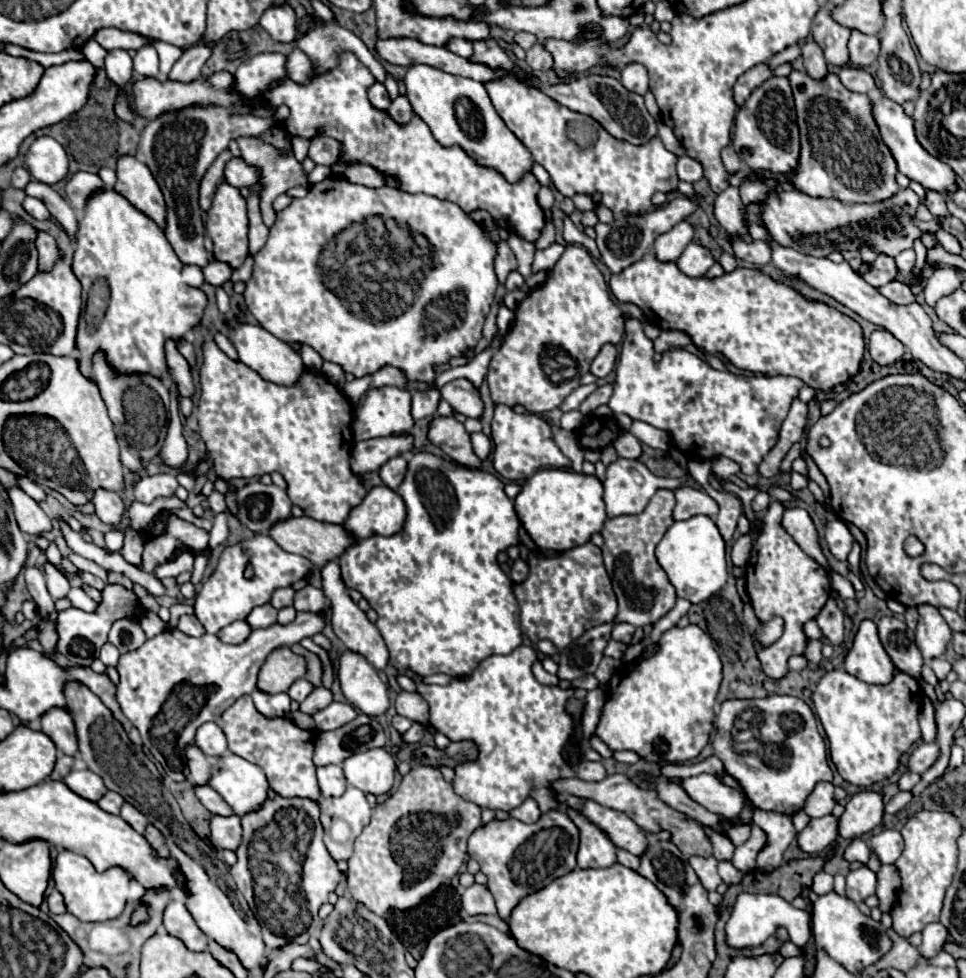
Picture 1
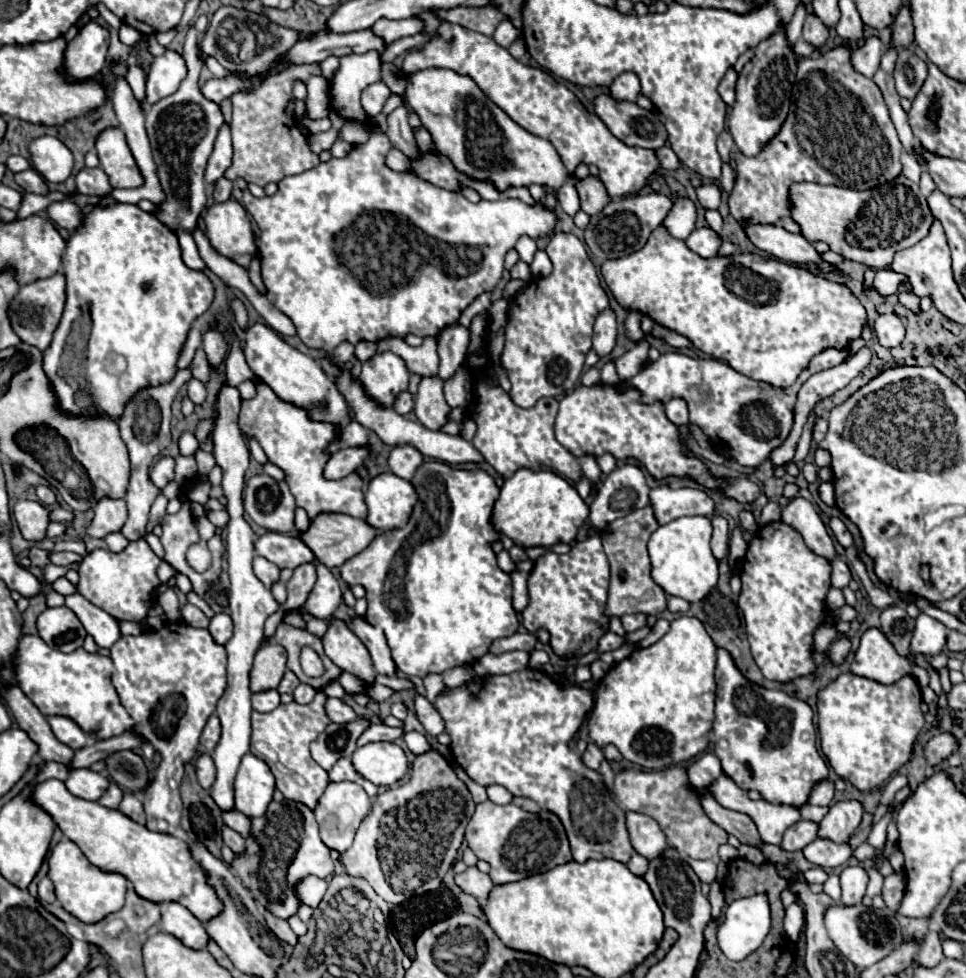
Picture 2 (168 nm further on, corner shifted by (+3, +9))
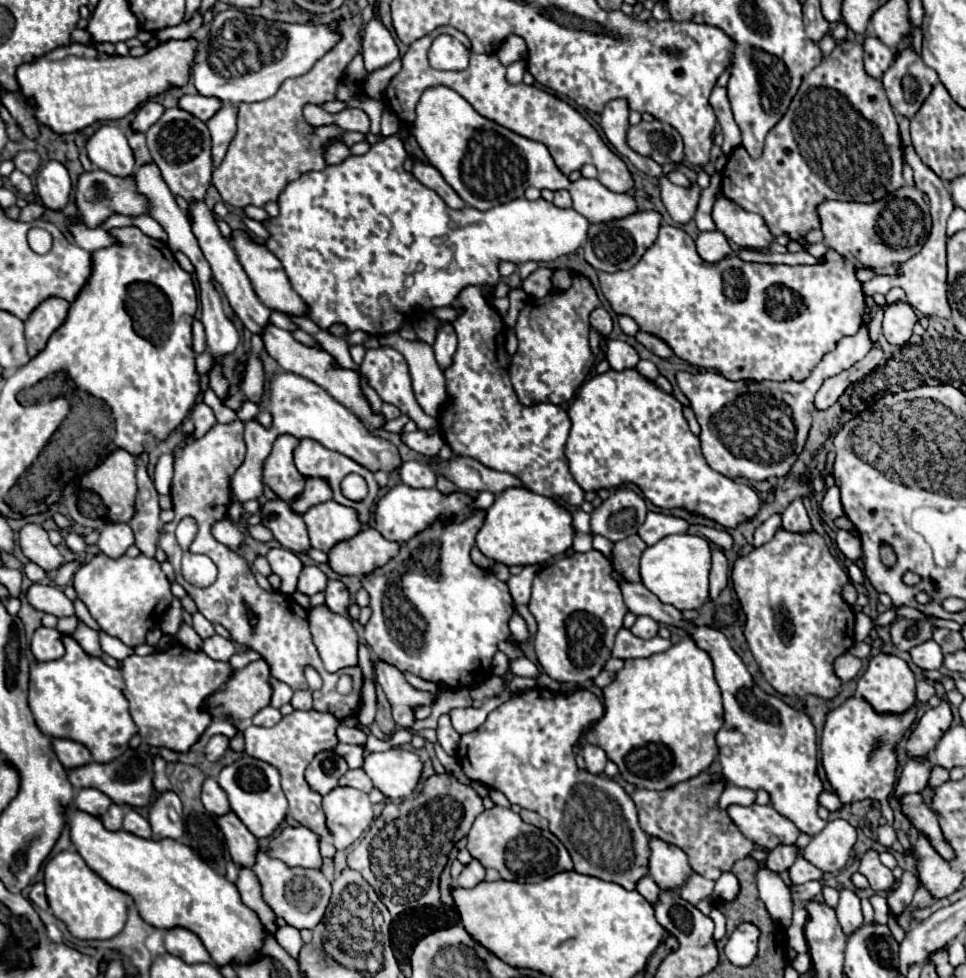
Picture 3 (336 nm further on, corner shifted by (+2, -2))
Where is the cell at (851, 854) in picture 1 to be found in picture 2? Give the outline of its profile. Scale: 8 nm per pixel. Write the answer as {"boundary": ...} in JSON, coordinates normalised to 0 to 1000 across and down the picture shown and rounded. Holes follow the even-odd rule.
{"boundary":[[[846,857],[842,859],[833,869],[833,877],[850,888],[864,888],[864,885],[871,885],[875,883],[879,877],[881,877],[881,865],[879,861],[873,861],[873,863],[866,863],[866,861],[860,861],[860,859],[854,859],[854,857]]]}

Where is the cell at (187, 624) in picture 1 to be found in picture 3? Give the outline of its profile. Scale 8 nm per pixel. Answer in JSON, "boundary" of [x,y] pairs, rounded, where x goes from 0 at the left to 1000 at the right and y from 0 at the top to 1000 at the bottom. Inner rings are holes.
{"boundary":[[[201,627],[199,629],[199,641],[201,641],[201,645],[209,651],[209,653],[215,653],[215,651],[219,651],[224,645],[222,645],[222,639],[209,629],[209,627]]]}

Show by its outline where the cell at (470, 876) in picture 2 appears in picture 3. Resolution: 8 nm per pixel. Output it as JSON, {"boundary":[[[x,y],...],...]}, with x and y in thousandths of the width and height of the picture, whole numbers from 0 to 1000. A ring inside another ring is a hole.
{"boundary":[[[489,878],[484,884],[480,884],[478,893],[472,899],[472,905],[476,905],[476,907],[491,907],[497,901],[501,901],[501,893],[503,893],[501,884],[497,884],[497,880]]]}

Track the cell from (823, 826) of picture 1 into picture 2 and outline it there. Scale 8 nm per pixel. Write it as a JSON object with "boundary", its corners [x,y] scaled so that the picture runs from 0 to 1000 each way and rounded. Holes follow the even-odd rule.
{"boundary":[[[827,838],[827,840],[823,840],[823,845],[815,847],[808,867],[813,867],[815,871],[831,869],[831,865],[840,863],[846,857],[846,853],[848,853],[848,843],[844,843],[840,838]]]}

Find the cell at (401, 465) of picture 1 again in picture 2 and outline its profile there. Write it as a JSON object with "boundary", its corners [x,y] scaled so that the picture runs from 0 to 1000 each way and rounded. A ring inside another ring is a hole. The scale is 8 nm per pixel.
{"boundary":[[[423,454],[409,456],[403,464],[403,481],[419,491],[423,491],[430,485],[436,472],[438,472],[438,464]]]}

